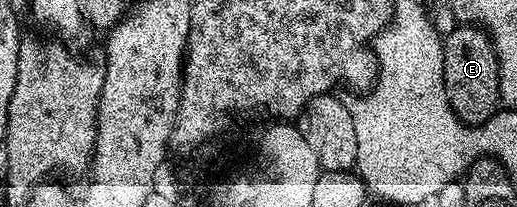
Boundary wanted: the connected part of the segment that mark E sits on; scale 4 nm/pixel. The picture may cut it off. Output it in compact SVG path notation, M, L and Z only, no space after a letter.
M459 24L442 43L442 82L448 103L465 125L483 125L492 114L499 112L500 71L498 56L489 33L477 25Z

